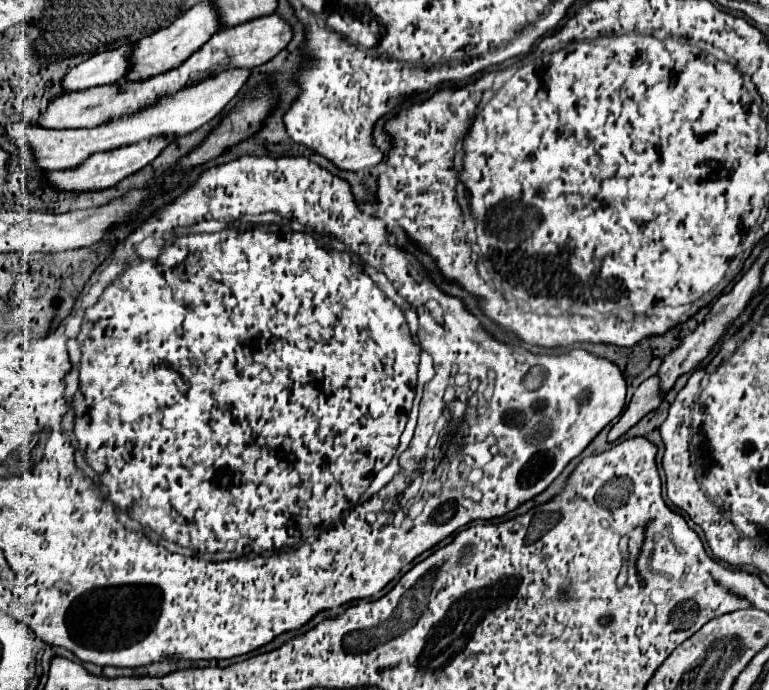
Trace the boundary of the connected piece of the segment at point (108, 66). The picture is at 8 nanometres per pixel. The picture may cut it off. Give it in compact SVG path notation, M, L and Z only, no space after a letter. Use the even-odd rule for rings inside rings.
M122 46L118 50L96 54L90 60L70 68L60 82L64 92L78 92L92 86L116 84L128 70L126 56L130 54L130 50L132 46Z

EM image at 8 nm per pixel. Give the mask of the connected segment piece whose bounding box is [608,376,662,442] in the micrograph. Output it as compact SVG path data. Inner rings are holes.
M652 376L650 380L646 380L638 386L630 404L622 412L620 420L608 432L608 442L614 442L622 434L626 434L638 420L642 420L648 412L656 410L660 406L660 402L662 402L662 396L658 396L658 376Z

